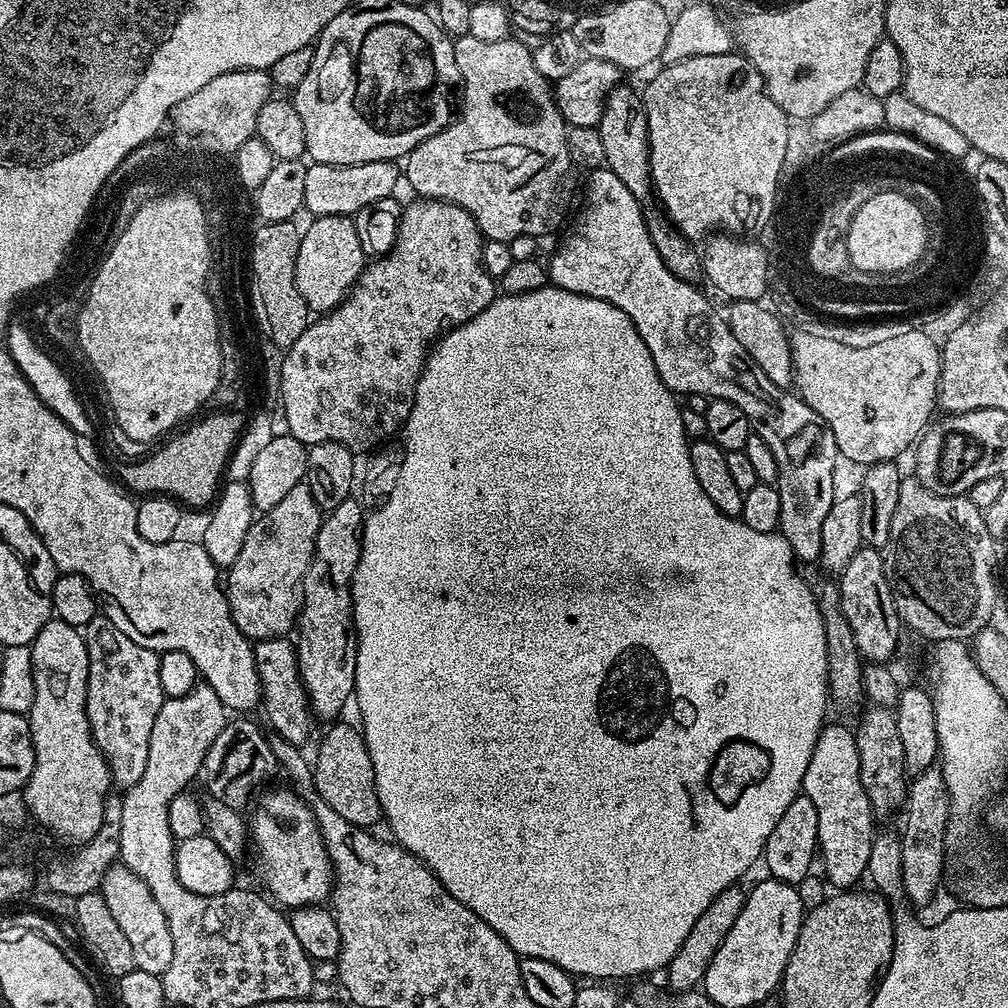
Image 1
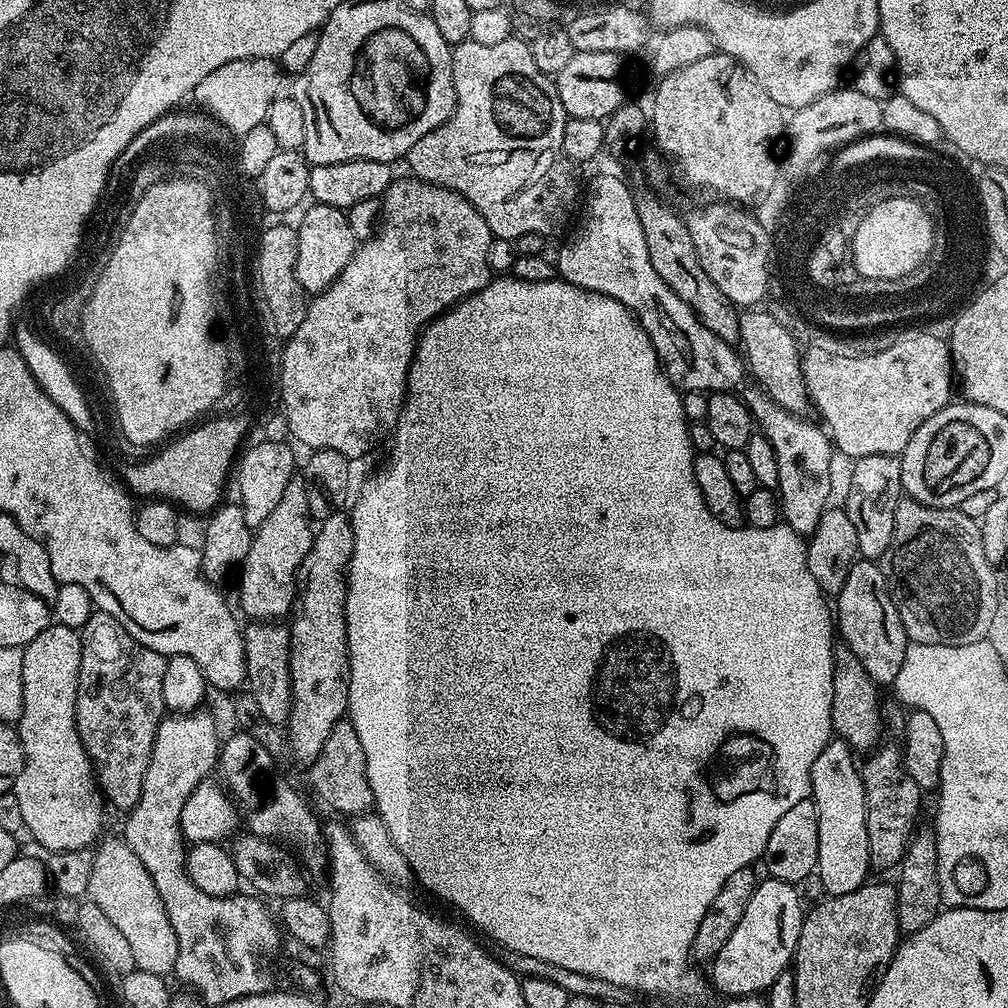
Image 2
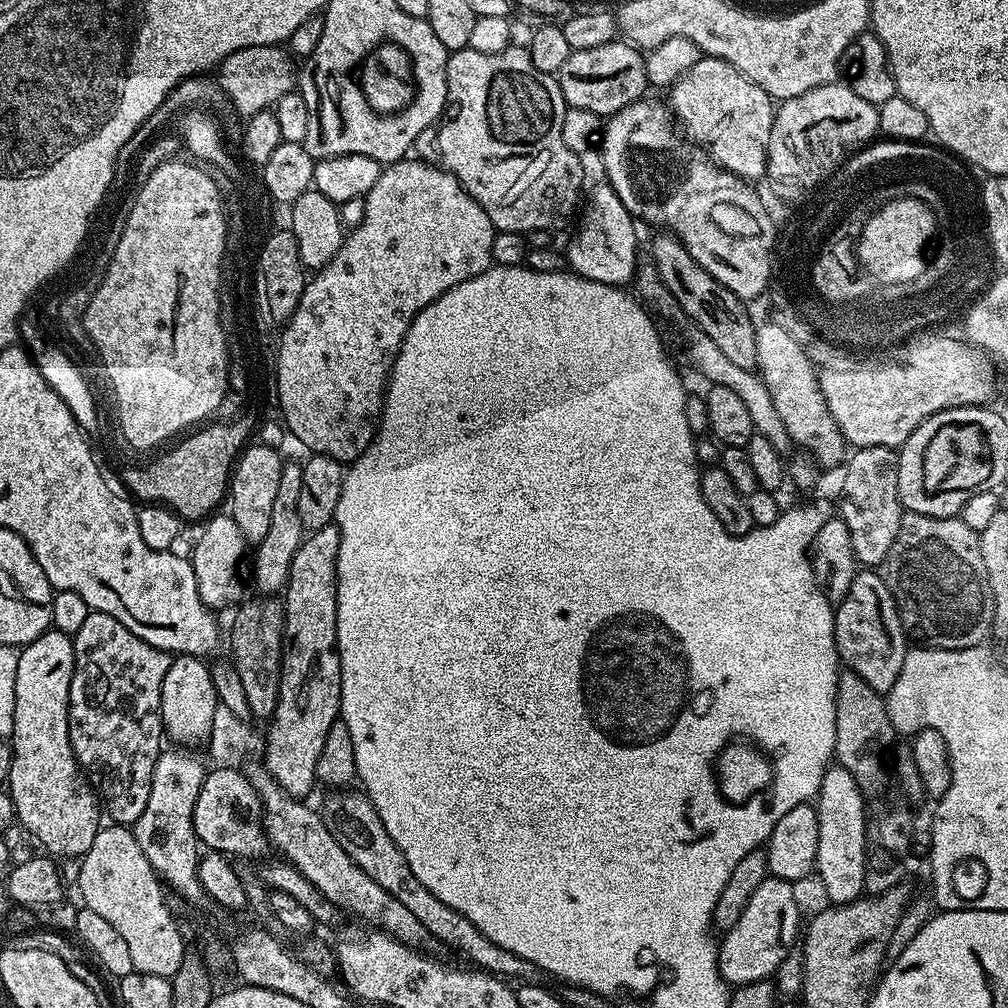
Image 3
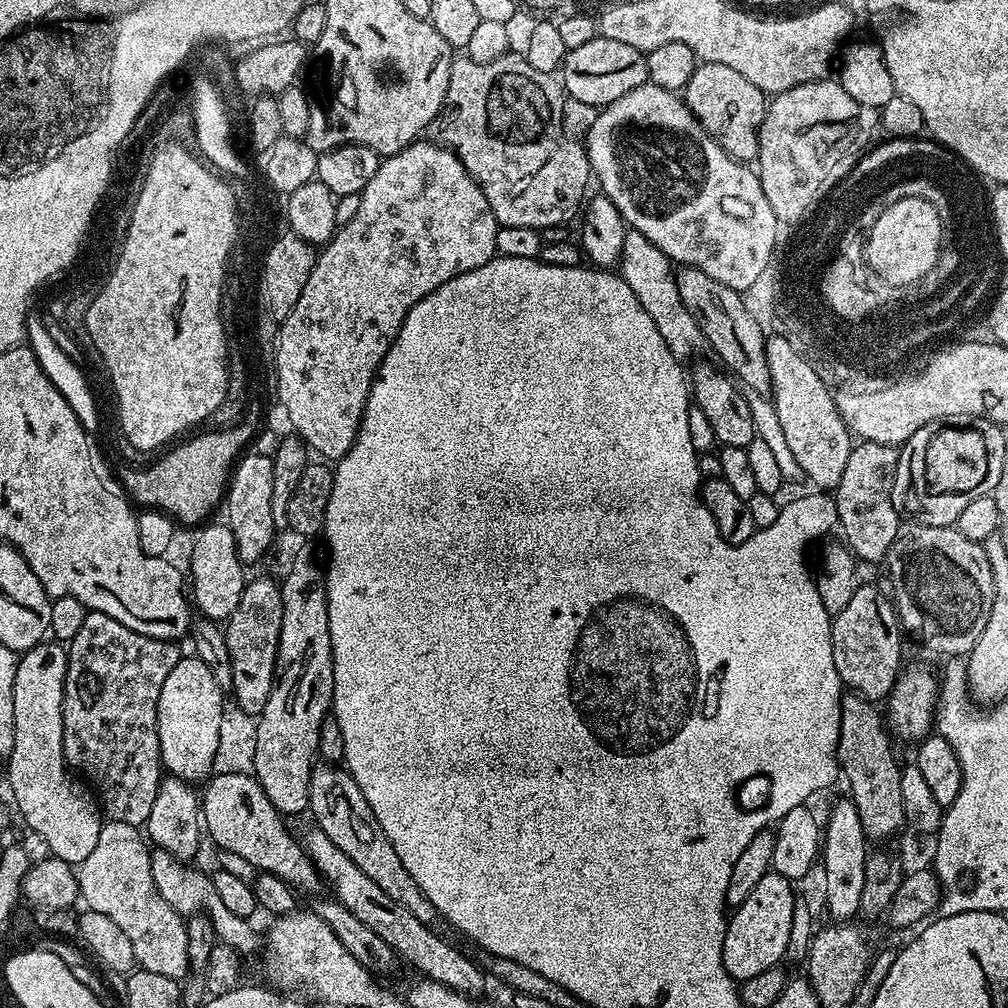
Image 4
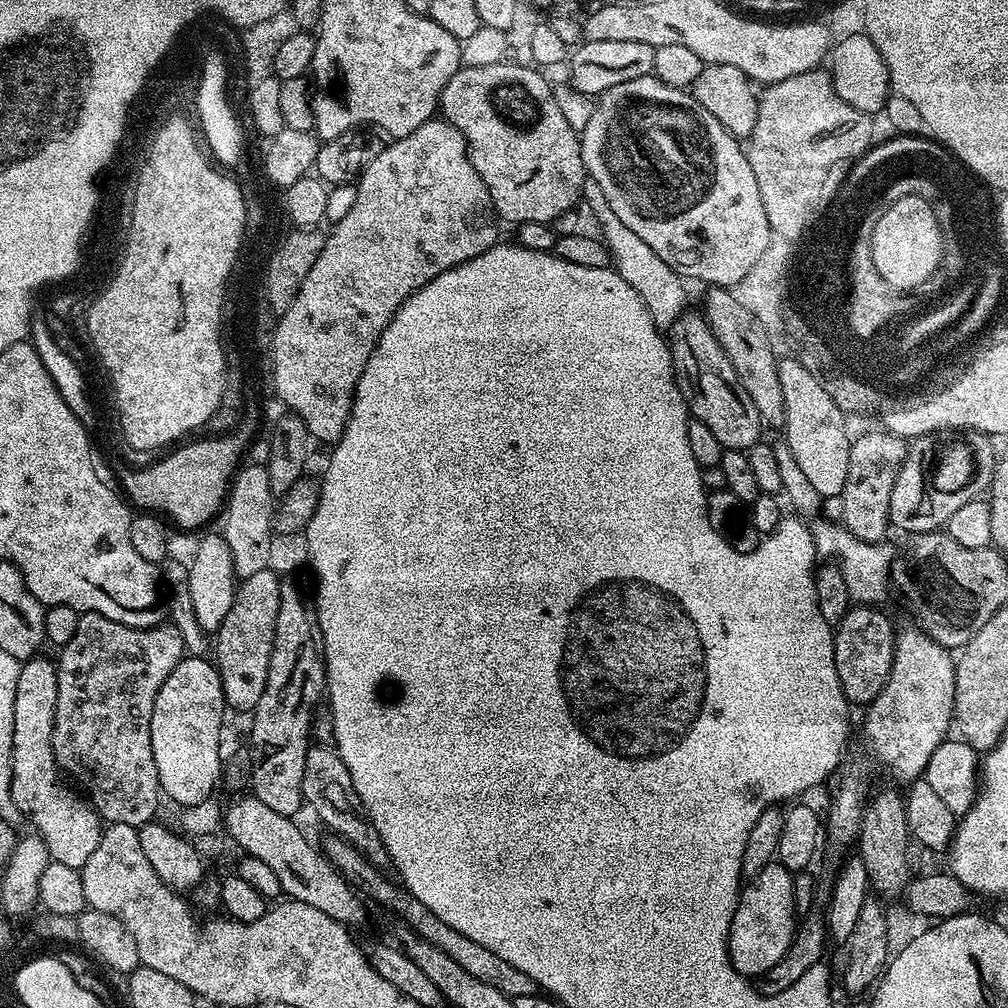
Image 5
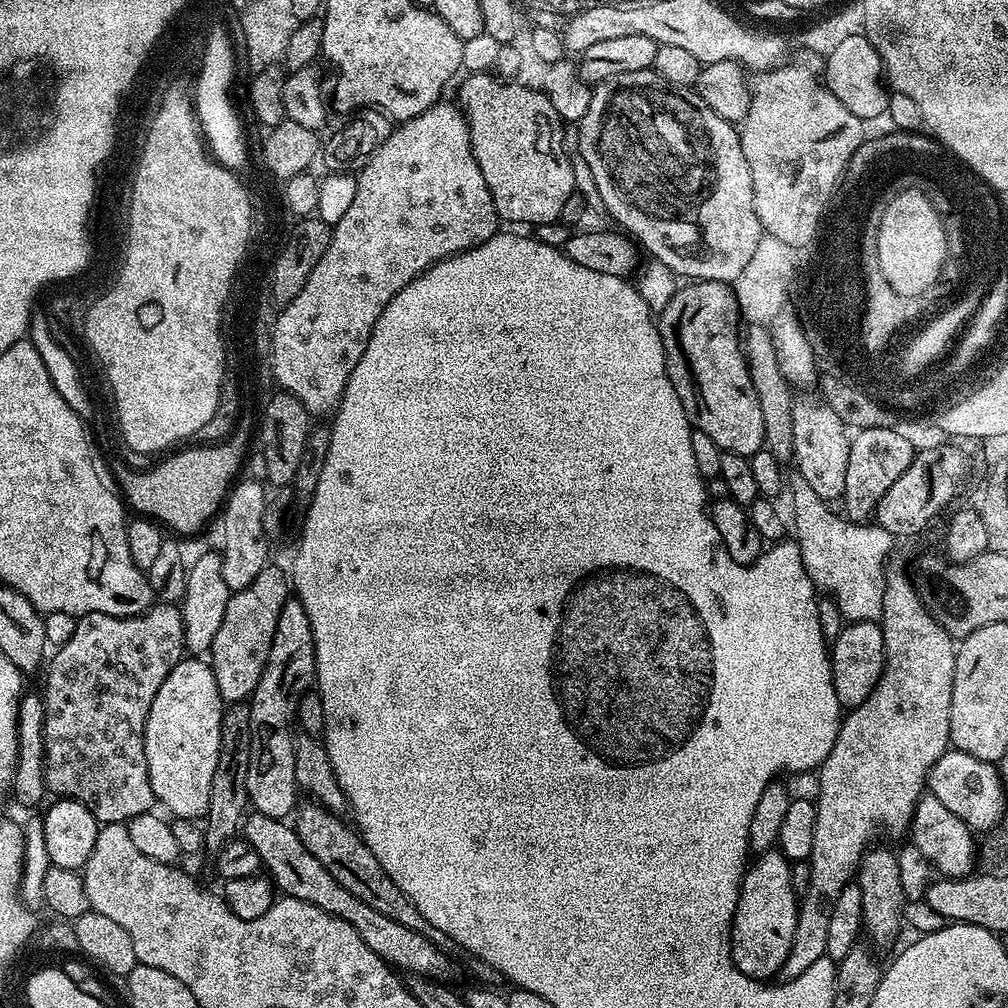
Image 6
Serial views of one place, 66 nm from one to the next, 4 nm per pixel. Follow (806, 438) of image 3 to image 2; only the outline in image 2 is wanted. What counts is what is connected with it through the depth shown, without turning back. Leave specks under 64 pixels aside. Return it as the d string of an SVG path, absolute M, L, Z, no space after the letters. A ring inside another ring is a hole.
M747 309L741 313L739 320L739 343L741 347L744 346L742 354L749 373L754 374L757 385L784 409L796 415L805 415L811 407L811 400L801 368L801 345L798 346L793 334L776 317L760 310L762 309Z

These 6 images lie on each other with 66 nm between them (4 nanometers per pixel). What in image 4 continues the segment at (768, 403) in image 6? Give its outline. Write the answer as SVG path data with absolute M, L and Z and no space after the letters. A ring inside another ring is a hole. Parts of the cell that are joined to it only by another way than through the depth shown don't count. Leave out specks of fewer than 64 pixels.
M680 266L674 273L682 302L693 316L694 322L701 328L707 347L712 347L716 351L717 358L721 360L719 363L741 385L768 396L771 393L771 380L766 356L766 329L758 324L753 314L750 314L743 295L730 286L710 278L710 275L704 274L702 270Z

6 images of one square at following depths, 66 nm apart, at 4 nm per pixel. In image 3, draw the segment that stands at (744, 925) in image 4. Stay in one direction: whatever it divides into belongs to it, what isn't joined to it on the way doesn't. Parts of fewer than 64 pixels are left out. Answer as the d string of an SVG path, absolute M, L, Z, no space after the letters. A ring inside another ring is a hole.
M764 880L762 886L754 890L754 898L750 898L746 910L742 910L742 918L734 922L729 932L723 933L718 951L720 979L725 985L753 984L769 979L782 958L786 958L788 951L797 943L798 929L801 927L800 908L796 905L796 892L792 888L795 887L787 880Z

